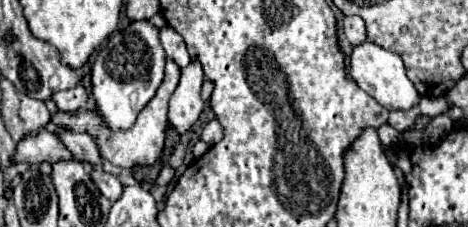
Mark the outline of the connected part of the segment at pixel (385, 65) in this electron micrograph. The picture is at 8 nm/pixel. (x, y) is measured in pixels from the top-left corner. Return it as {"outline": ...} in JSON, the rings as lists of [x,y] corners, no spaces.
{"outline":[[[362,42],[360,46],[352,46],[350,76],[364,92],[368,92],[386,110],[408,110],[420,102],[420,94],[416,92],[414,84],[406,76],[406,68],[404,68],[402,58],[390,50],[384,50],[378,44]]]}

